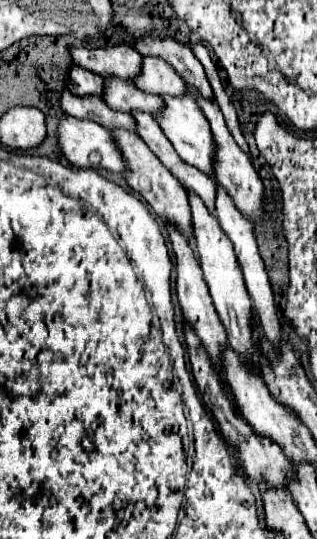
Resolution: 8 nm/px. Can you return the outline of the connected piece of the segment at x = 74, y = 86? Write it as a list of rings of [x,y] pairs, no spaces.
[[[71,67],[69,71],[69,79],[67,79],[67,89],[73,95],[79,97],[87,97],[87,95],[97,95],[103,97],[105,91],[105,81],[101,75],[95,75],[83,67]]]

